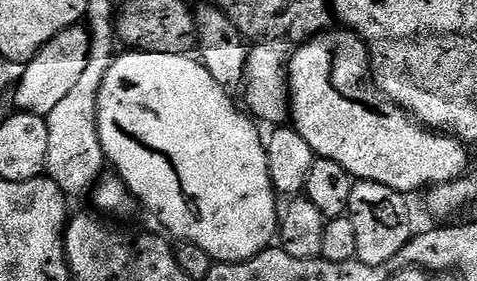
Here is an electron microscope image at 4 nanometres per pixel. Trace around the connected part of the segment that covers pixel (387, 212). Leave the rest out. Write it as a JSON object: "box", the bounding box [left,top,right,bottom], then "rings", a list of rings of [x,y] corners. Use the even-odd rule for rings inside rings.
{"box":[346,181,414,265],"rings":[[[356,181],[350,191],[350,203],[346,216],[354,223],[354,232],[358,251],[356,260],[371,265],[387,265],[388,261],[406,247],[414,235],[412,229],[412,209],[408,206],[409,198],[394,191],[382,183]]]}

